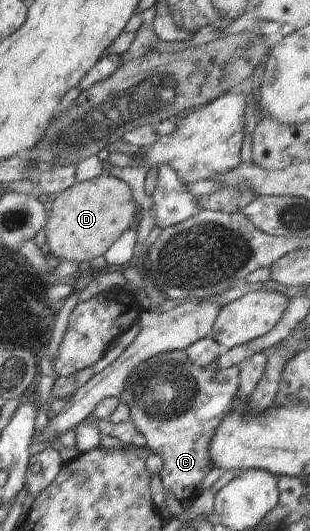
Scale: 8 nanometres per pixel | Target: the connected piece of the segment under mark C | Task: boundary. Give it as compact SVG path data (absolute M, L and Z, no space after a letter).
M185 351L153 356L145 362L139 362L133 368L129 378L125 380L123 392L118 396L120 402L129 406L131 421L145 437L147 447L163 459L163 468L158 475L161 478L165 496L166 494L174 495L181 505L183 502L193 503L200 496L201 480L215 468L209 456L209 442L215 436L215 430L227 418L227 414L238 404L236 396L240 384L239 366L233 365L226 369L213 367L213 365L200 367L197 364L191 364Z

